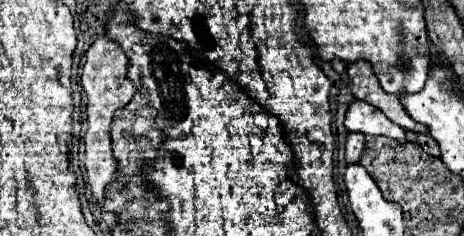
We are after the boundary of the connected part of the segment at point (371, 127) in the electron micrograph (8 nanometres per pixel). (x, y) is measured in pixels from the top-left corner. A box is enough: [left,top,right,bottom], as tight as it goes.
[344,99,406,143]

